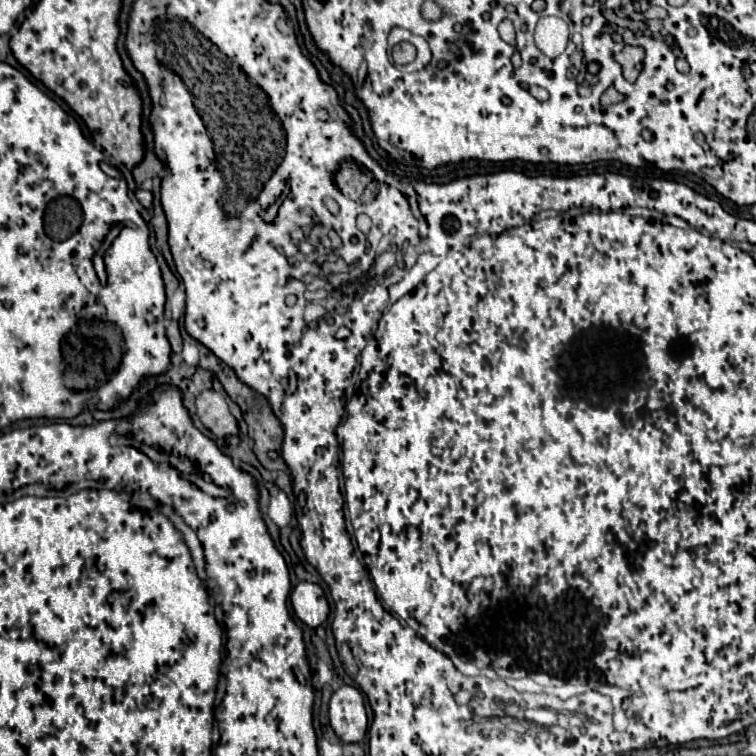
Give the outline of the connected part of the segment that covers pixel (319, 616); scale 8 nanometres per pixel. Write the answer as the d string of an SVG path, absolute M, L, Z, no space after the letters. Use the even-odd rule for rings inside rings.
M300 582L292 590L290 600L296 616L310 628L318 628L330 614L328 600L324 596L324 590L318 584Z

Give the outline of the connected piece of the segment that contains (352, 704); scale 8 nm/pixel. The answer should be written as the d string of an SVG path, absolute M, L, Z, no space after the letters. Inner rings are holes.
M342 686L330 700L330 726L342 742L362 742L368 730L368 714L362 692L354 686Z

